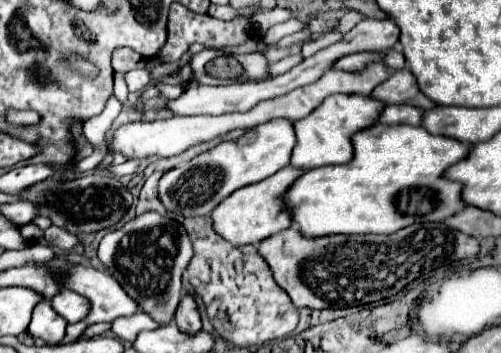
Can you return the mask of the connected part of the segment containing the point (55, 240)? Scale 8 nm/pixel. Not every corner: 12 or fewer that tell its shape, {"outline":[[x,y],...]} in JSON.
{"outline":[[59,226],[47,228],[43,238],[51,246],[71,250],[81,244],[77,234]]}

